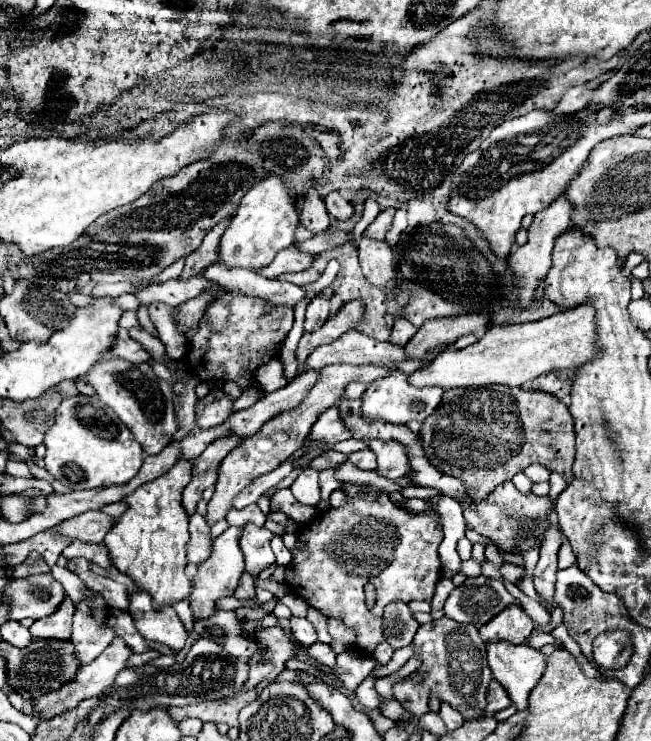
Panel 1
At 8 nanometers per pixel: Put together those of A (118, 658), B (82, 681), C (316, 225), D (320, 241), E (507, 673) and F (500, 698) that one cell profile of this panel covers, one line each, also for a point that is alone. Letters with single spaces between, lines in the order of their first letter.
A B
C
D
E
F

